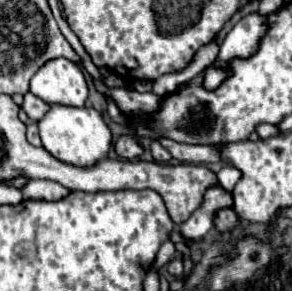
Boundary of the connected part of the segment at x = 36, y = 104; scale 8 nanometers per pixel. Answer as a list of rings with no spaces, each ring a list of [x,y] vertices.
[[[26,93],[26,95],[24,95],[24,105],[22,105],[22,109],[28,113],[28,117],[31,120],[38,122],[48,113],[50,105],[48,105],[46,101],[38,99],[36,95]]]

